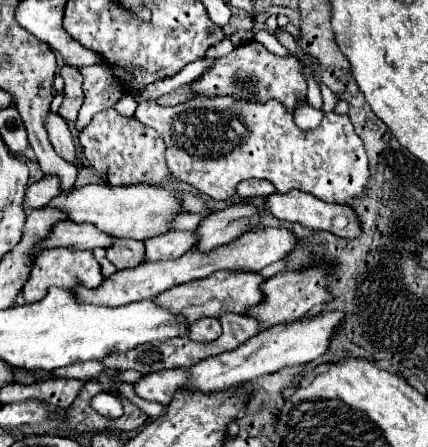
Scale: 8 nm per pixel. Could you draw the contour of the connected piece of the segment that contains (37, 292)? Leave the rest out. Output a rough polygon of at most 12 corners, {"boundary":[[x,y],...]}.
{"boundary":[[43,249],[23,287],[27,303],[47,289],[97,289],[101,267],[91,251]]}

